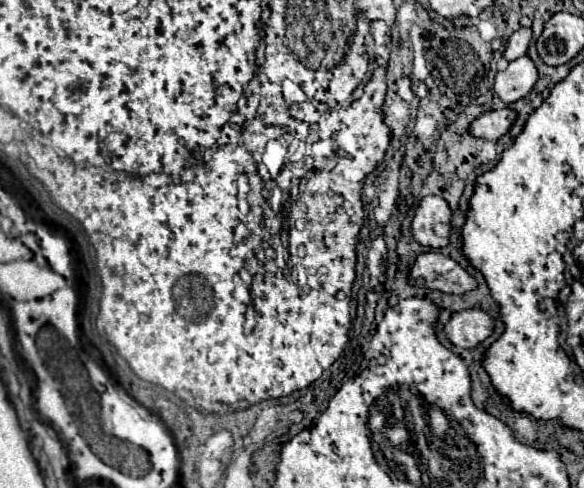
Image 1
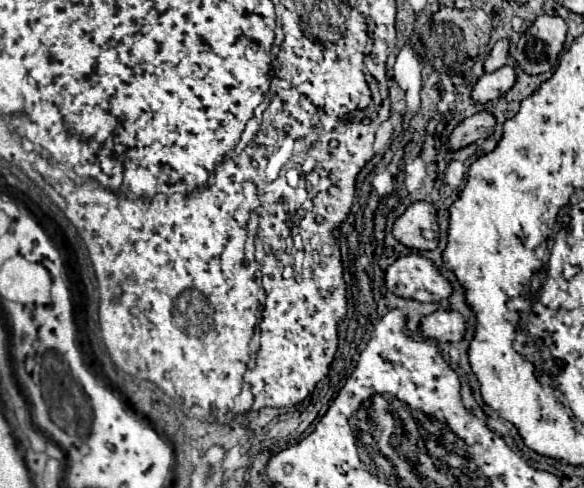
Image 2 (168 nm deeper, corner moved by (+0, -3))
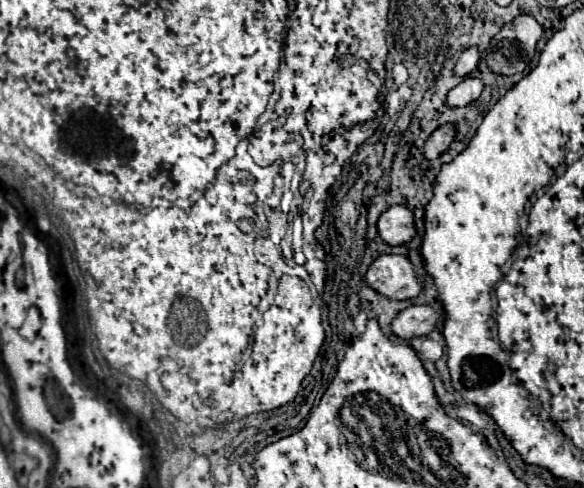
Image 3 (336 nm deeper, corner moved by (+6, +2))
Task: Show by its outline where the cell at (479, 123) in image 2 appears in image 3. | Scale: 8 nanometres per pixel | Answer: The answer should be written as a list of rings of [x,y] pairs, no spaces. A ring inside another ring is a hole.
[[[446,123],[442,127],[438,127],[426,141],[424,145],[424,155],[426,159],[438,159],[444,151],[448,151],[450,143],[454,141],[456,137],[456,125],[452,123]]]

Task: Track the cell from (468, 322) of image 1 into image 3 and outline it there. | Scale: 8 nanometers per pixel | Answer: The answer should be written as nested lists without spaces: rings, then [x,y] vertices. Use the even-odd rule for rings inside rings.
[[[412,305],[398,313],[392,323],[392,331],[402,339],[422,337],[434,331],[438,323],[438,311],[430,305]]]

